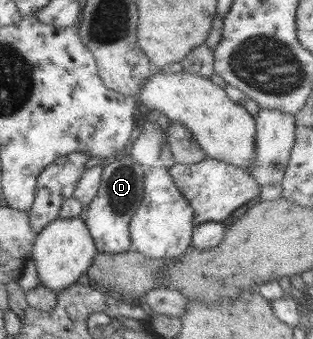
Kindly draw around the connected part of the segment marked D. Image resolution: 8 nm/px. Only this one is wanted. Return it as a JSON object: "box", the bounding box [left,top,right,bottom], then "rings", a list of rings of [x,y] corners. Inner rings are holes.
{"box":[84,156,146,254],"rings":[[[129,156],[119,157],[104,167],[101,185],[97,195],[88,203],[87,219],[84,220],[99,252],[116,254],[132,249],[128,225],[143,199],[145,172],[146,167],[134,163]]]}

